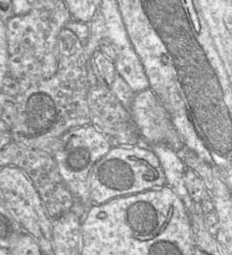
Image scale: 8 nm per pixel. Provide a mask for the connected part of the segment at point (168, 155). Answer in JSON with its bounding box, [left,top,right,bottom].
[149,143,198,213]

